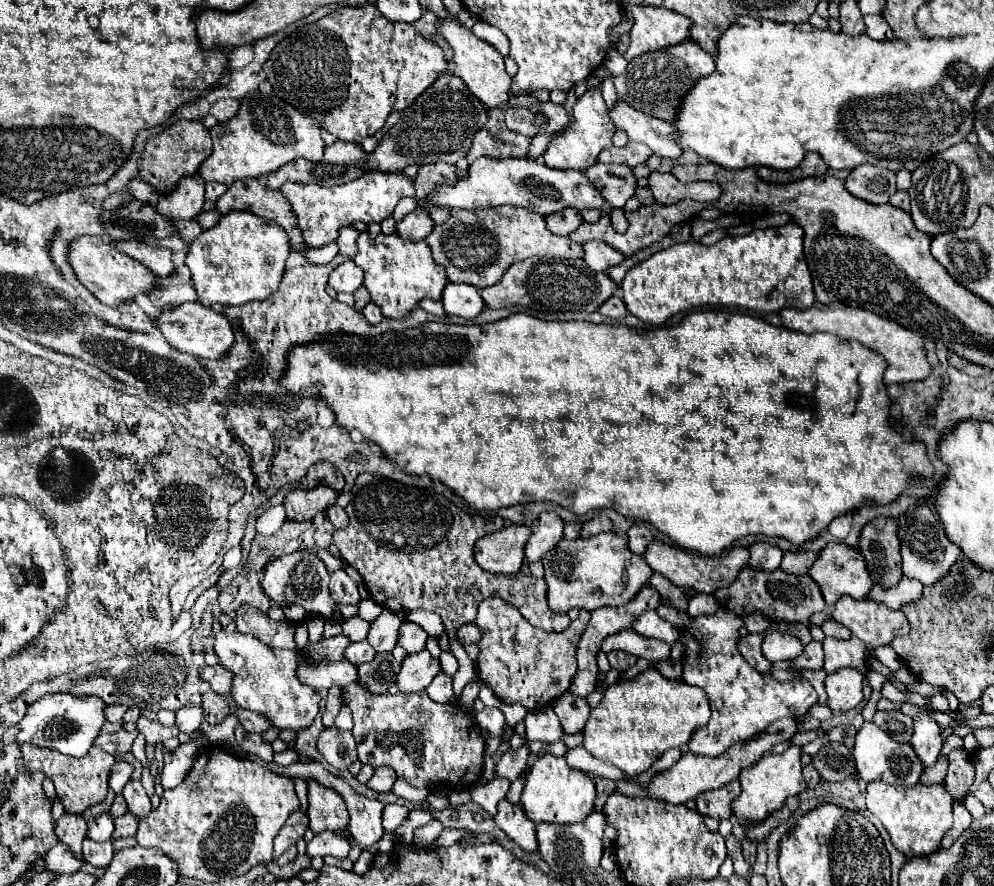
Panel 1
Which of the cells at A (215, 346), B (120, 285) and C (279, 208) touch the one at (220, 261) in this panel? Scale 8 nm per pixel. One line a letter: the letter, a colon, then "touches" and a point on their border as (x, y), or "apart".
A: touches (208, 306)
B: apart
C: touches (265, 219)

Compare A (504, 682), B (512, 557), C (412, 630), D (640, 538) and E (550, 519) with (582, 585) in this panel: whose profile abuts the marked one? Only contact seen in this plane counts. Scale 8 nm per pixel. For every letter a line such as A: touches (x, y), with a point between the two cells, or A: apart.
A: touches (585, 609)
B: apart
C: apart
D: touches (629, 548)
E: touches (550, 549)

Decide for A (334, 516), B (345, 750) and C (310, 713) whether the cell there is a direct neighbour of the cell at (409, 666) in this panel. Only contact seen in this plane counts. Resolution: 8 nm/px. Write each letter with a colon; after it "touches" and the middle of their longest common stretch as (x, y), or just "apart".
A: apart
B: apart
C: apart

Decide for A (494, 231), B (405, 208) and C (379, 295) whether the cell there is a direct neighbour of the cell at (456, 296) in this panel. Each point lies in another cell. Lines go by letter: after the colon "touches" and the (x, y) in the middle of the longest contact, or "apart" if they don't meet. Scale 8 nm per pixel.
A: touches (466, 283)
B: apart
C: touches (442, 291)

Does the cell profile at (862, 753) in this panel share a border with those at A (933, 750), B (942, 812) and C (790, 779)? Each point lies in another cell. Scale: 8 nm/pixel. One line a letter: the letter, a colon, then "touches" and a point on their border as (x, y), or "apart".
A: touches (917, 755)
B: touches (892, 784)
C: apart

